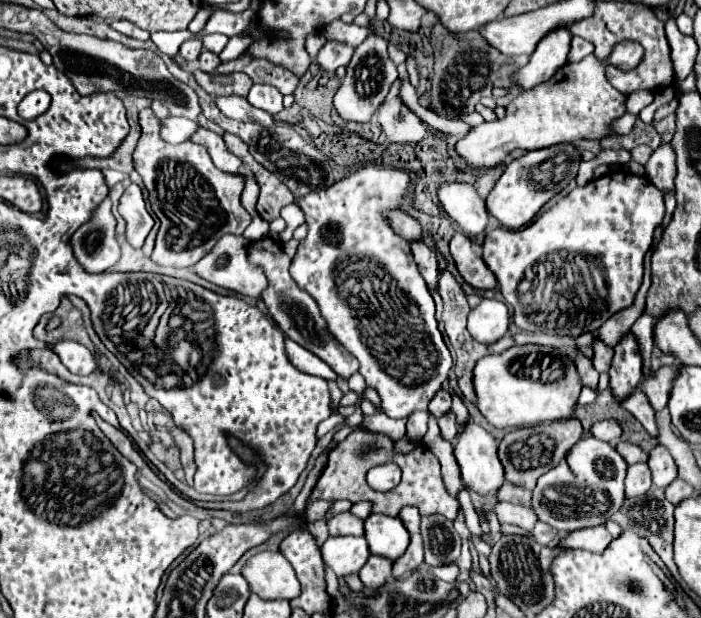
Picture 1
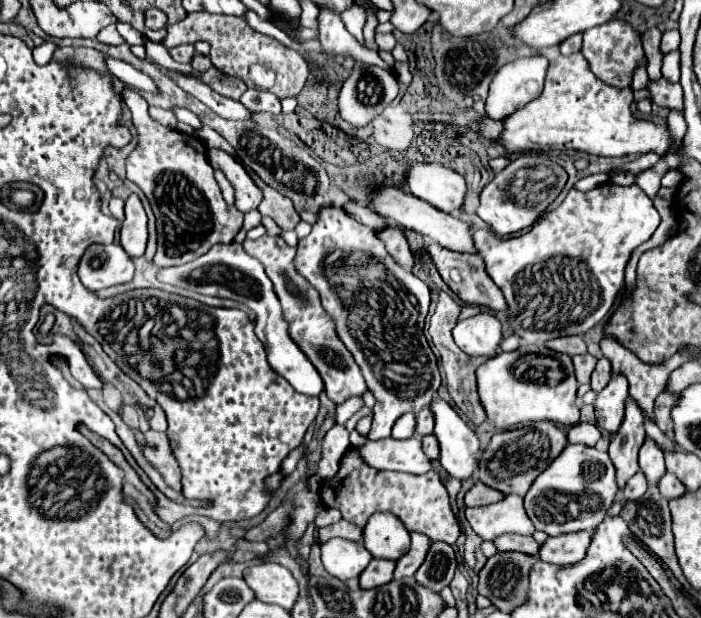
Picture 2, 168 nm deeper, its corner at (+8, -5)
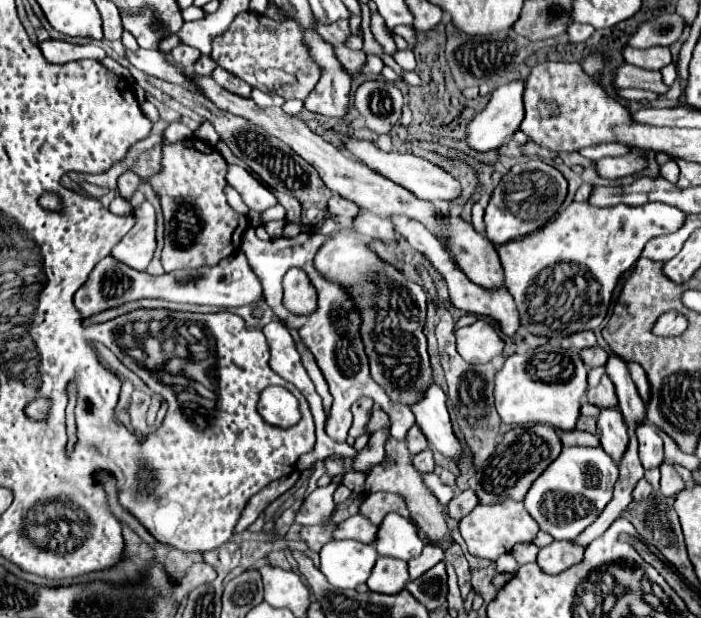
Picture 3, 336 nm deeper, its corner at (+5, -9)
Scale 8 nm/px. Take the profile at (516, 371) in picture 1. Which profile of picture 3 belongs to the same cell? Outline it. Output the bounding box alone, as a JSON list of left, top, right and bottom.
[495,343,587,431]

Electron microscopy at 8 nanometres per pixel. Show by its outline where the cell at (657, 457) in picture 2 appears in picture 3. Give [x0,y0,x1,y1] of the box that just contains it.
[637,423,665,469]

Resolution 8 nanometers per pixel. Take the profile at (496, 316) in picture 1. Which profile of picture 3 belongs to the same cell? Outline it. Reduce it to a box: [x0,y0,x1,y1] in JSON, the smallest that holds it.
[455,319,505,363]

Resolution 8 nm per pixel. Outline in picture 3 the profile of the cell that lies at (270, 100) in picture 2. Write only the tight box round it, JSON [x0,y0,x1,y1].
[251,89,285,107]

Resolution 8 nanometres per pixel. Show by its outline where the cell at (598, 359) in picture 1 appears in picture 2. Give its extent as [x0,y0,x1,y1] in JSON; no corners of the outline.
[592,357,612,393]

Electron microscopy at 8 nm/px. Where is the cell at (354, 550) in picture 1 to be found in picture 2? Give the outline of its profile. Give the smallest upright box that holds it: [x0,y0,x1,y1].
[322,539,372,581]

